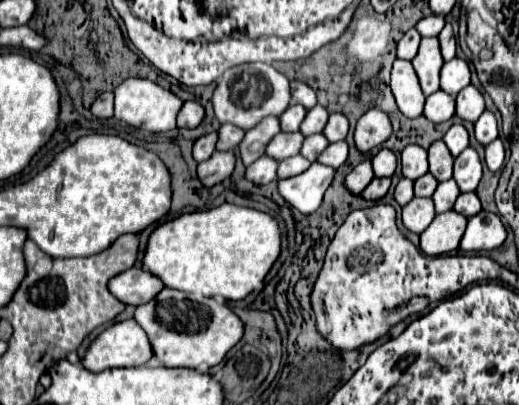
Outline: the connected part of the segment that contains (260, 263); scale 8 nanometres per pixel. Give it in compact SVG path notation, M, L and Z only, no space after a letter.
M225 203L213 209L187 213L157 227L149 237L143 267L161 277L165 287L239 301L263 287L263 279L279 255L281 227L273 215Z

